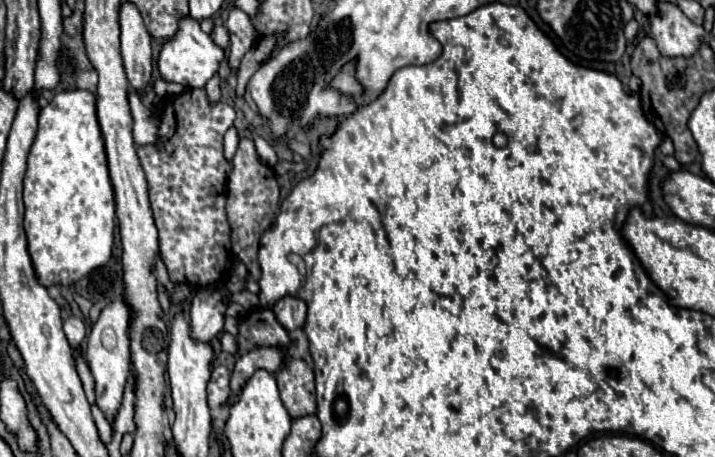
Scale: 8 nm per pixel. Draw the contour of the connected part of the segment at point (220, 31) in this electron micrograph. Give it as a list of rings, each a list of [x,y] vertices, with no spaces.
[[[216,25],[214,29],[212,29],[212,33],[210,33],[210,37],[212,37],[212,41],[218,45],[218,47],[228,47],[228,43],[230,43],[230,39],[228,39],[228,29],[224,27],[224,25]]]

